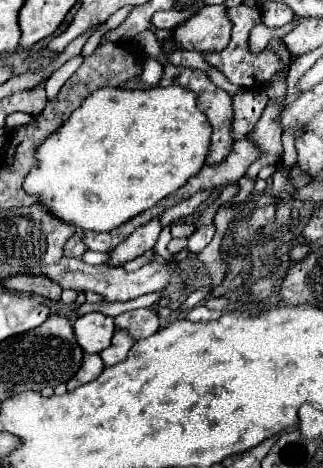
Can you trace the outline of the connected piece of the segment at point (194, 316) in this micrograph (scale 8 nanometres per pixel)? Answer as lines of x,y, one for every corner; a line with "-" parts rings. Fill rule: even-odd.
199,305
196,308
190,310
186,318
192,322
206,322
211,320
217,320
222,315
222,311
210,310
204,305

